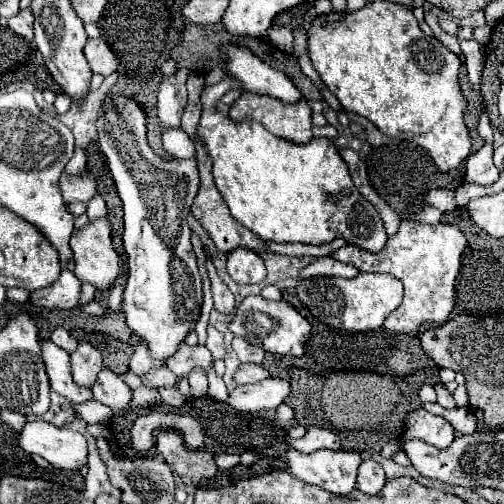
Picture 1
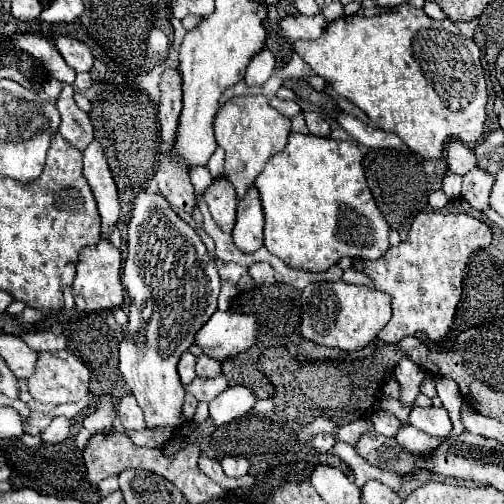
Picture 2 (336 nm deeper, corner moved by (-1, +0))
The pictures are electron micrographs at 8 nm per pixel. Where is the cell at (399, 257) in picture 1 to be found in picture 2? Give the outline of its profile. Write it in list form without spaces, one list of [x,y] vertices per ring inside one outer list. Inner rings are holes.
[[[423,212],[419,214],[409,230],[409,238],[401,242],[399,246],[391,246],[379,260],[359,260],[353,258],[353,268],[359,272],[365,272],[373,284],[379,290],[385,290],[393,296],[393,318],[387,322],[387,326],[379,332],[379,340],[397,344],[405,336],[413,336],[417,332],[425,332],[431,340],[439,342],[451,328],[455,308],[461,300],[463,286],[465,286],[465,272],[477,272],[485,268],[493,268],[491,260],[485,260],[485,256],[473,256],[481,248],[487,248],[493,240],[491,228],[467,214],[437,214],[437,212]]]

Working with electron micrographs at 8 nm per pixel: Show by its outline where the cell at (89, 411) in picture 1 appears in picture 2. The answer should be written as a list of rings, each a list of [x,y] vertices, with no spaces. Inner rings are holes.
[[[145,428],[145,430],[123,430],[123,432],[129,436],[129,440],[133,444],[147,446],[147,448],[161,448],[171,438],[167,432],[163,432],[159,428],[153,428],[153,430],[149,430],[149,428]]]

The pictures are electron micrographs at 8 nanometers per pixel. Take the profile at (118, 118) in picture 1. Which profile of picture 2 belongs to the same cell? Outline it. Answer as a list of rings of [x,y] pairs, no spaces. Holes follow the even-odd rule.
[[[141,190],[141,194],[137,194],[127,238],[127,258],[123,264],[121,282],[131,302],[125,338],[119,344],[119,370],[145,414],[147,428],[179,426],[183,422],[181,406],[185,390],[177,372],[177,364],[181,354],[187,352],[189,346],[195,342],[195,334],[199,332],[199,328],[217,312],[217,296],[221,286],[219,274],[215,268],[215,260],[207,254],[207,248],[197,232],[177,212],[173,212],[171,204],[161,192]]]

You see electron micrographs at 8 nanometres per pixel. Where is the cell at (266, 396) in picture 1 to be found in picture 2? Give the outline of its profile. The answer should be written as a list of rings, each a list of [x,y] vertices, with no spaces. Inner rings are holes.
[[[229,386],[215,400],[209,402],[209,416],[217,426],[233,422],[245,414],[249,414],[257,402],[255,390],[247,386]]]

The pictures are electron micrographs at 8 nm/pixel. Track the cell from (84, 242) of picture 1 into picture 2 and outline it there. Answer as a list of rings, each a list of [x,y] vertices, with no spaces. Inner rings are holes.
[[[101,238],[95,246],[85,246],[79,252],[77,276],[73,282],[75,306],[83,312],[117,308],[123,302],[123,286],[121,286],[121,250],[115,248],[107,238]]]

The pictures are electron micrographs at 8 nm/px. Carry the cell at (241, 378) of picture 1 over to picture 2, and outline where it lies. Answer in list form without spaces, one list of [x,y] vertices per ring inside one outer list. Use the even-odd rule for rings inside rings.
[[[199,356],[197,358],[197,376],[201,378],[215,378],[221,374],[221,362],[217,362],[211,356]]]

